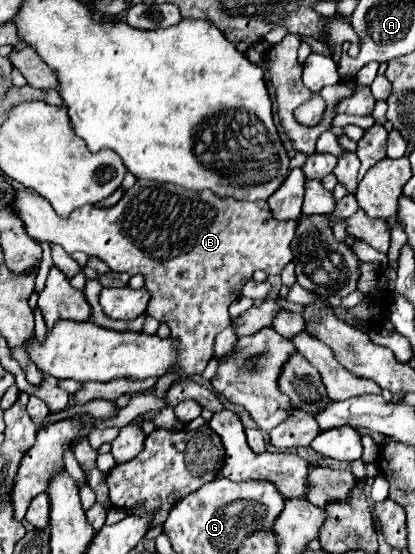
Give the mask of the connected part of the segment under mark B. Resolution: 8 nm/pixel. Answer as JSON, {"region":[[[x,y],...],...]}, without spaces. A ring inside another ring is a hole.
{"region":[[[134,184],[124,196],[122,200],[114,206],[114,208],[96,208],[96,206],[82,206],[78,208],[76,212],[70,214],[70,218],[60,218],[52,206],[48,204],[48,200],[44,200],[42,196],[34,196],[34,194],[28,194],[28,192],[16,192],[16,210],[20,212],[20,218],[24,220],[26,224],[26,232],[28,236],[36,238],[38,242],[54,242],[54,244],[60,244],[68,254],[74,254],[74,252],[84,252],[88,256],[98,256],[100,260],[104,260],[110,270],[114,272],[126,272],[130,276],[136,276],[136,274],[142,274],[144,276],[144,288],[148,290],[150,294],[150,302],[148,302],[148,316],[156,318],[158,322],[166,322],[170,326],[170,334],[174,338],[180,340],[178,344],[178,350],[180,350],[180,362],[176,366],[174,372],[170,372],[168,376],[164,376],[160,382],[156,382],[156,394],[158,396],[164,396],[164,392],[170,388],[170,384],[178,378],[184,378],[184,376],[194,376],[194,374],[202,374],[206,364],[214,358],[214,340],[216,336],[230,324],[230,314],[228,314],[228,306],[240,298],[240,290],[242,286],[252,278],[252,274],[256,270],[264,270],[266,274],[280,274],[282,268],[292,262],[292,250],[290,250],[290,244],[294,240],[294,232],[296,232],[296,220],[276,220],[272,216],[272,210],[268,208],[268,202],[266,200],[256,200],[256,202],[244,202],[244,200],[224,200],[224,198],[218,198],[214,196],[212,192],[192,192],[192,190],[184,190],[184,188],[178,188],[178,186],[160,186],[160,184],[150,184],[150,186],[142,186],[142,184]]]}

